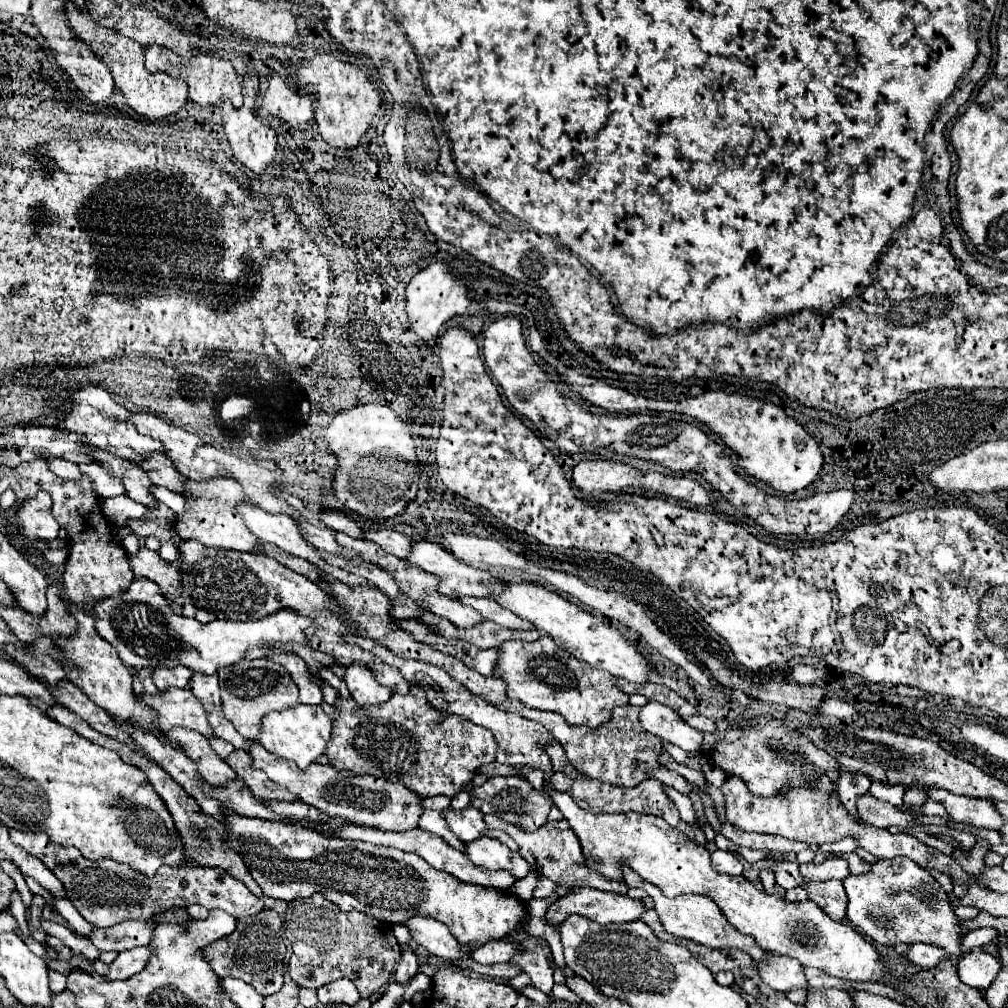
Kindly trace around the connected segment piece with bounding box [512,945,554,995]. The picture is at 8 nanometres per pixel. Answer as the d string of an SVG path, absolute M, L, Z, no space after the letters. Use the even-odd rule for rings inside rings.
M544 945L544 947L540 947L540 949L534 951L534 953L526 951L526 953L516 955L516 957L512 959L514 965L522 967L522 969L530 975L534 987L540 989L540 991L544 991L546 995L550 995L550 991L552 991L552 987L554 987L552 969L548 967L548 957L550 957L550 947Z

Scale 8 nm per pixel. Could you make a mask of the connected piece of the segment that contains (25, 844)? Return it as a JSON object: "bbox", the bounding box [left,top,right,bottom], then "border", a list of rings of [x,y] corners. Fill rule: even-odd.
{"bbox":[10,829,264,927],"border":[[[10,829],[10,841],[14,845],[26,849],[30,855],[38,857],[66,887],[68,899],[74,903],[78,913],[92,925],[98,927],[112,927],[126,919],[140,919],[146,921],[156,913],[162,913],[170,907],[190,907],[198,903],[206,909],[222,909],[236,919],[256,915],[264,909],[264,903],[250,893],[250,889],[240,883],[238,879],[230,877],[224,869],[210,869],[210,867],[160,867],[154,877],[146,877],[128,865],[118,865],[116,861],[102,859],[90,861],[78,853],[74,847],[54,845],[44,833],[30,833]]]}

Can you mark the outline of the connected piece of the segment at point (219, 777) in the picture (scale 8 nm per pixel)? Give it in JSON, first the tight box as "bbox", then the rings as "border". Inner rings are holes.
{"bbox":[166,729,238,787],"border":[[[170,729],[166,735],[170,739],[176,739],[180,743],[180,749],[198,763],[198,771],[212,787],[226,787],[230,781],[238,779],[234,769],[230,769],[230,765],[226,765],[226,761],[216,755],[202,733],[192,729]]]}

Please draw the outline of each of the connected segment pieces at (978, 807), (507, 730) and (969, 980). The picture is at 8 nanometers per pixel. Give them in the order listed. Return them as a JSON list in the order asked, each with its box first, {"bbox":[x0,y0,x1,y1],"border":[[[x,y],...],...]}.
[{"bbox":[926,789,1006,831],"border":[[[928,789],[926,793],[934,801],[942,803],[948,815],[956,823],[964,823],[970,827],[982,827],[982,829],[994,829],[994,831],[1000,831],[1002,825],[1006,825],[1006,819],[1002,817],[1002,813],[998,813],[996,805],[988,799],[954,795],[946,789]]]},{"bbox":[346,635,554,777],"border":[[[350,635],[350,637],[346,637],[346,641],[352,641],[352,643],[360,645],[362,649],[372,651],[372,653],[374,653],[376,657],[380,657],[386,665],[398,667],[398,671],[400,671],[400,673],[404,675],[404,679],[408,679],[408,681],[418,681],[418,679],[416,679],[416,673],[426,673],[426,675],[430,675],[432,681],[434,681],[442,691],[436,693],[434,689],[430,689],[430,687],[426,687],[426,685],[422,683],[428,701],[430,701],[436,709],[440,709],[440,711],[444,711],[444,713],[460,715],[460,717],[464,717],[464,719],[470,719],[470,721],[476,723],[476,725],[482,725],[482,727],[490,729],[490,731],[494,733],[496,741],[498,741],[498,759],[496,759],[498,763],[502,763],[502,765],[512,765],[512,767],[514,767],[514,765],[520,765],[520,767],[522,767],[522,765],[528,765],[528,767],[534,767],[534,769],[544,771],[546,777],[552,777],[552,775],[554,775],[552,765],[550,765],[550,757],[548,757],[548,753],[546,753],[546,743],[554,741],[554,737],[550,737],[550,733],[548,733],[542,725],[538,725],[538,723],[534,723],[534,721],[530,721],[530,719],[524,719],[522,715],[514,715],[514,713],[500,711],[496,705],[490,705],[490,703],[482,701],[482,697],[474,697],[474,693],[466,693],[466,689],[462,689],[462,683],[454,681],[446,671],[442,671],[442,669],[436,667],[436,665],[428,665],[428,663],[420,663],[420,661],[404,661],[404,657],[398,657],[398,655],[390,653],[384,645],[372,643],[370,639],[364,639],[364,637]]]},{"bbox":[958,951,1000,989],"border":[[[970,951],[960,957],[958,975],[960,981],[974,989],[988,989],[1000,973],[1000,961],[984,951]]]}]

